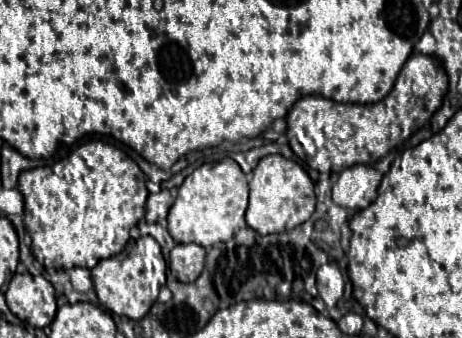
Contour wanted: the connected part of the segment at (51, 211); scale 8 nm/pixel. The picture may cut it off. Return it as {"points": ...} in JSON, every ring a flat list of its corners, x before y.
{"points":[[91,141,79,145,69,157,19,175,19,191,25,199,25,227,31,235,31,251,35,259,45,267,45,271,85,267,93,269,97,261,121,253,131,239,129,231,145,217,145,201,149,191,145,187,147,179,133,159,129,159,121,149,103,141]]}

